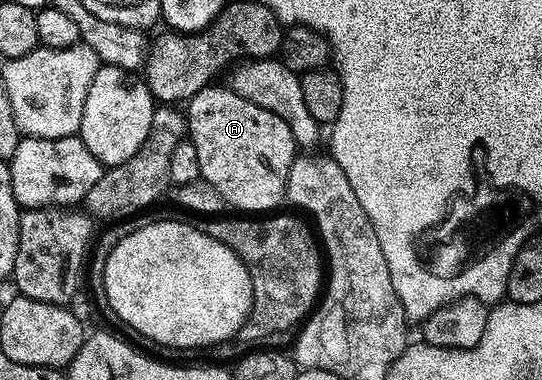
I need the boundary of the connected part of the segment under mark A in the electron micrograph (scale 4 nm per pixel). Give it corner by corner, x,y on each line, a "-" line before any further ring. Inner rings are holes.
210,83
189,98
187,102
187,137
195,143
195,152
199,154
201,180
211,183
215,191
225,201
230,210
245,215
265,215
276,210
280,201
286,200
285,188
293,161
299,155
299,146
293,137
291,127
271,111
255,107
243,95
235,95
224,84

